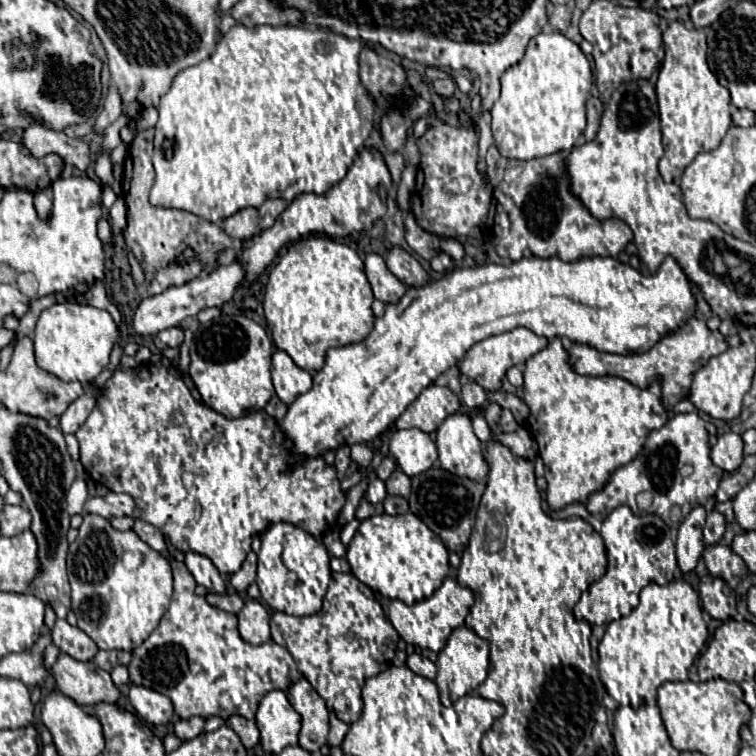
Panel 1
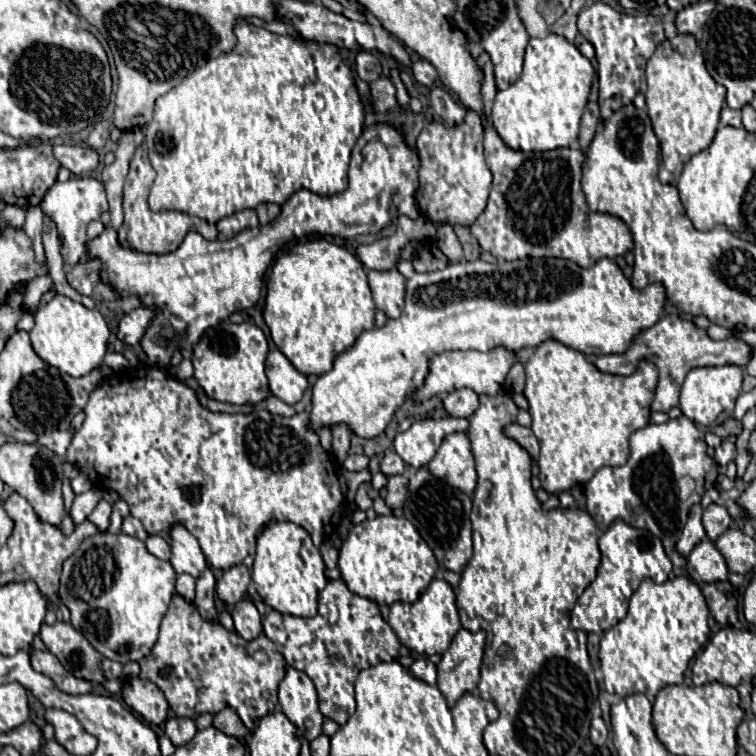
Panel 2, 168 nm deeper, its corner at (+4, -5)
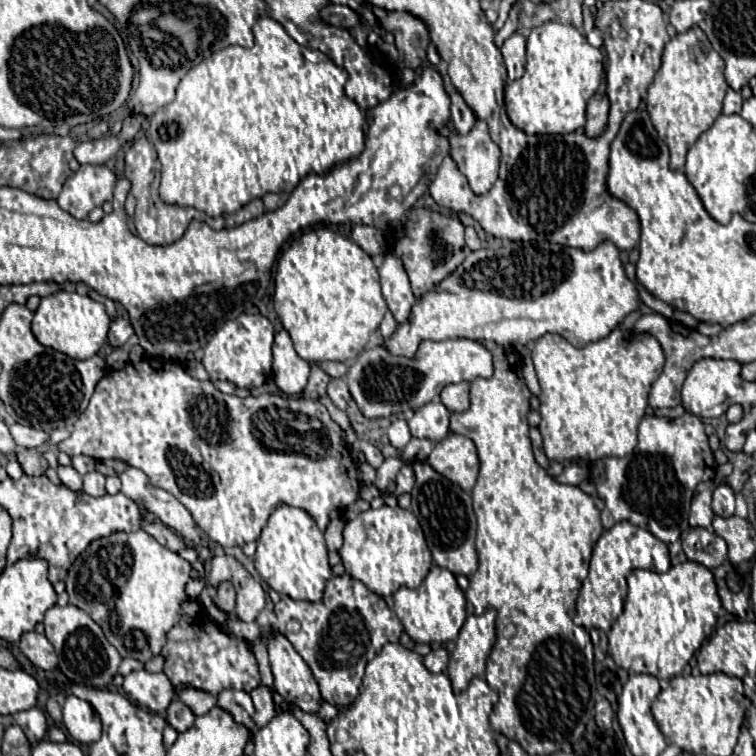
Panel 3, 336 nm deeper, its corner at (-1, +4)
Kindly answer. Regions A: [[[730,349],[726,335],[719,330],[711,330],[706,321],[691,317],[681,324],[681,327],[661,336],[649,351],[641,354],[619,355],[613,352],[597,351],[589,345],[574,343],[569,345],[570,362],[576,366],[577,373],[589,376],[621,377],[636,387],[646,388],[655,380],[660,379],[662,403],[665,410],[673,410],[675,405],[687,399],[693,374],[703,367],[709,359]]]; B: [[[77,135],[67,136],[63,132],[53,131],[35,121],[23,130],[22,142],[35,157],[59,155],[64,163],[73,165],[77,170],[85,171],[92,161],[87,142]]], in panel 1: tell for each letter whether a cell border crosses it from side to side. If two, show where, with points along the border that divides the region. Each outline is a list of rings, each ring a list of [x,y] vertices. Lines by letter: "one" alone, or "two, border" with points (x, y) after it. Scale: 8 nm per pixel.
A: one
B: one

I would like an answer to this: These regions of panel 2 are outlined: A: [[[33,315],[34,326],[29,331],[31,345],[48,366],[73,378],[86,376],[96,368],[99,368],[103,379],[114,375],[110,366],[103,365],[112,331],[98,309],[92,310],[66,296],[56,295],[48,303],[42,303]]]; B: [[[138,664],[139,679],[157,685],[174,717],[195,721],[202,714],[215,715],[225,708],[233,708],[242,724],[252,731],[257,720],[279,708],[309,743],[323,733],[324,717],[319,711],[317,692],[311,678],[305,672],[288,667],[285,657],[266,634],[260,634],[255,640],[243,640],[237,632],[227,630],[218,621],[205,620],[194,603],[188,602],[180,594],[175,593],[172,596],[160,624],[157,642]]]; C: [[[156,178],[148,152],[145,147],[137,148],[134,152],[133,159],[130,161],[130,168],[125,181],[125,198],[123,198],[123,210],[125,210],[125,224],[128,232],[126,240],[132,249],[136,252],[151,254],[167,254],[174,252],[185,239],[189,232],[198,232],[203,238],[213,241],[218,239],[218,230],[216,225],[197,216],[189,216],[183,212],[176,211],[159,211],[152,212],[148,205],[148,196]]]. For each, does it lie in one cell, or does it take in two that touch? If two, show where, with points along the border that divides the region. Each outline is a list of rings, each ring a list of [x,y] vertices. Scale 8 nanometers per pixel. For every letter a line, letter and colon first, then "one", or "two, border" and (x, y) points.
A: one
B: two, border (288, 667), (277, 686), (278, 707)
C: one

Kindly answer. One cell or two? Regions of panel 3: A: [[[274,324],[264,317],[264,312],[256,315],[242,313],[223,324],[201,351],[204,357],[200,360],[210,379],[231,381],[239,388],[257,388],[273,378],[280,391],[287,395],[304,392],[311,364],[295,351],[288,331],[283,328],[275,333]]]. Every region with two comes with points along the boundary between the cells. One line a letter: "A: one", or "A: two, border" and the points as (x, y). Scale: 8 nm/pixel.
A: two, border (275, 333), (271, 343), (272, 360), (269, 372), (272, 377)

